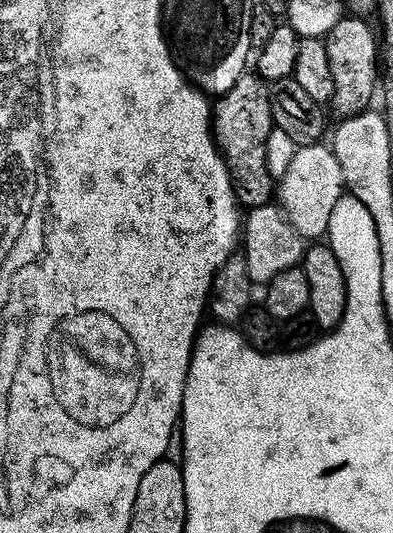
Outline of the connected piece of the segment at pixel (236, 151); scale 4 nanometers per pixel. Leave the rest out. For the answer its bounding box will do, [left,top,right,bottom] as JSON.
[211,73,275,209]

